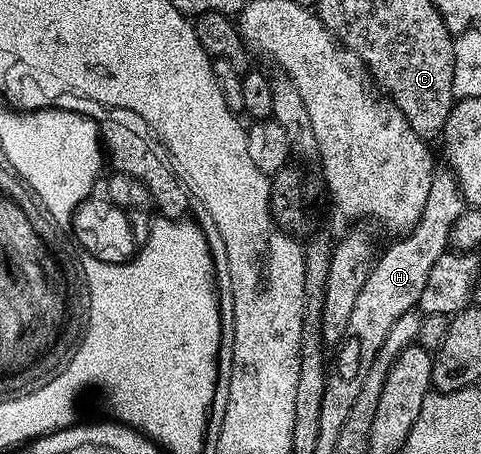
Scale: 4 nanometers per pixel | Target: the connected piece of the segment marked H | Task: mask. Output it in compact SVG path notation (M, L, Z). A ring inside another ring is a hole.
M437 172L429 189L428 200L420 219L404 236L392 244L377 258L370 270L369 277L356 299L352 316L349 318L349 332L344 348L350 354L343 359L346 367L361 368L366 358L373 358L384 343L384 338L404 313L413 310L427 287L428 275L439 257L449 248L449 237L453 223L464 210L461 188L451 172ZM352 353L355 353L352 354Z

